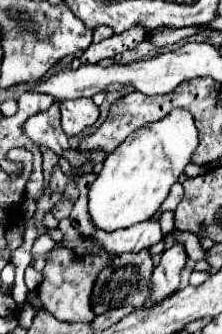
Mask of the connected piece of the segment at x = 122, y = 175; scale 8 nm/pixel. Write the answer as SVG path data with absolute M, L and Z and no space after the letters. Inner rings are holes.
M172 110L162 120L138 128L106 156L102 172L90 186L88 210L92 222L100 230L114 232L150 219L160 210L172 184L178 182L184 168L192 162L198 144L198 130L188 110Z

